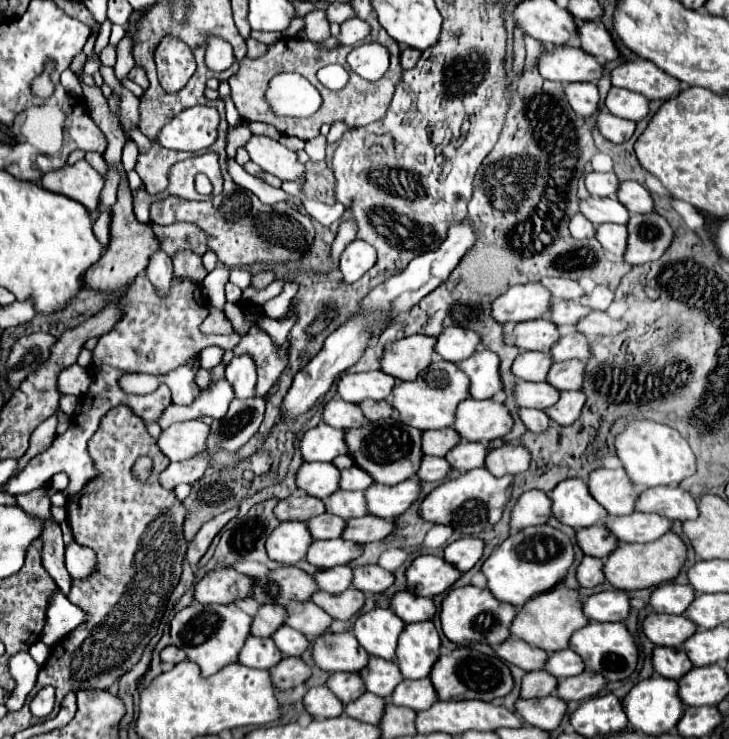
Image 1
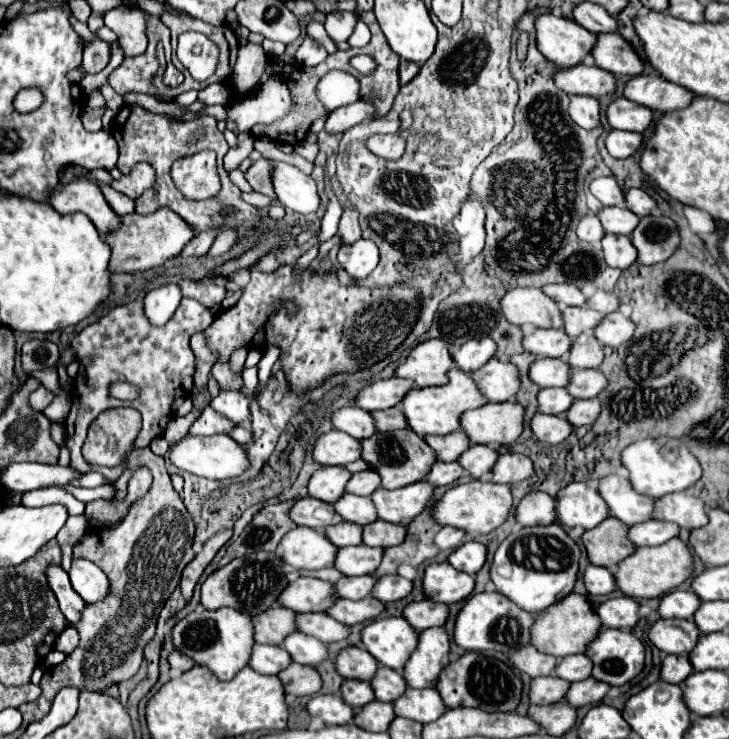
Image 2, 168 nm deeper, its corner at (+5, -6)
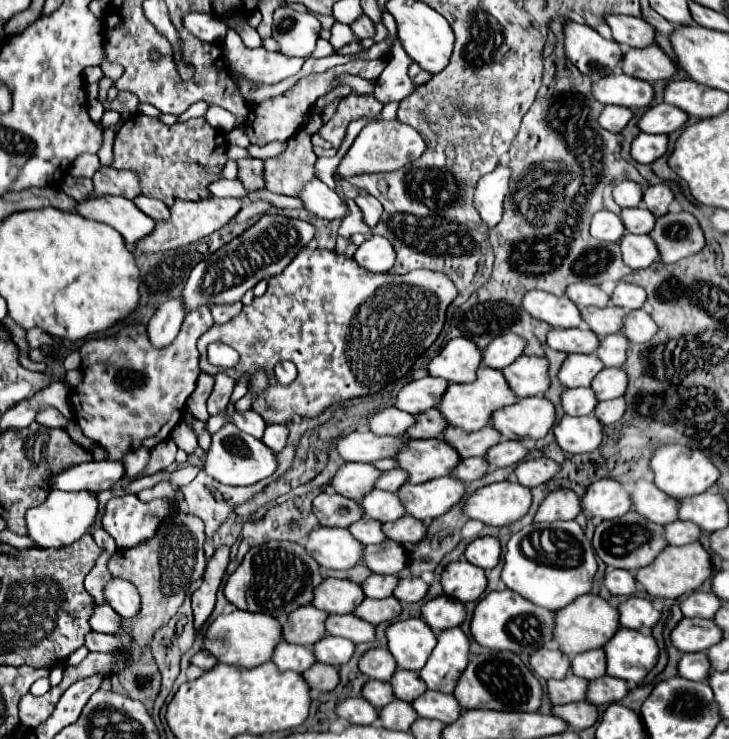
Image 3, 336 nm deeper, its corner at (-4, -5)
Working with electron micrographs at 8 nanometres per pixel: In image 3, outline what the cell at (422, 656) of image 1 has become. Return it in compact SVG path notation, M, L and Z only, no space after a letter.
M453 627L453 629L445 629L437 635L437 647L429 655L429 661L425 663L425 667L421 669L419 675L427 683L427 689L435 689L441 693L453 693L453 687L455 687L461 671L465 671L467 663L469 663L469 639L459 627Z

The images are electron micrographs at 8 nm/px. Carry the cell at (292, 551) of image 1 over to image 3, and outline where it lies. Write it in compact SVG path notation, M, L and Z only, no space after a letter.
M317 527L313 529L305 541L305 551L327 569L349 569L361 561L363 545L353 539L347 529L333 527Z

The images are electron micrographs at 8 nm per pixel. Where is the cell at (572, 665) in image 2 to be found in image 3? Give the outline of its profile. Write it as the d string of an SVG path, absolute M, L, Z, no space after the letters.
M603 649L597 651L585 651L573 657L571 661L571 673L577 677L583 677L587 681L603 677L605 675L605 653Z

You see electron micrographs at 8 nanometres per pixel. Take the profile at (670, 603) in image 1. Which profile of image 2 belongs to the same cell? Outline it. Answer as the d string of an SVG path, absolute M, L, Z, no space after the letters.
M674 590L660 598L660 616L662 618L692 618L694 612L700 608L702 600L688 590Z

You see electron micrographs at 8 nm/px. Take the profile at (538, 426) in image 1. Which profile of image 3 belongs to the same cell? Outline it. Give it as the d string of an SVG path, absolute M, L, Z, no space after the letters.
M563 415L563 419L553 429L559 447L567 453L589 453L595 451L603 437L603 425L595 415L587 417L571 417Z

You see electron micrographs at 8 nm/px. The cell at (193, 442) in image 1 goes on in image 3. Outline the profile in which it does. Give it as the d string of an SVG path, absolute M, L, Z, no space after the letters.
M227 425L225 429L217 431L213 435L211 447L201 455L201 467L207 475L217 479L225 485L253 485L265 477L269 477L277 469L275 453L263 445L263 441L239 431L233 425Z

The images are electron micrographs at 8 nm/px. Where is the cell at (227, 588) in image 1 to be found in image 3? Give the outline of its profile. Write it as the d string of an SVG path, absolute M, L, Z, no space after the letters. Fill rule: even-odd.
M273 541L273 543L265 543L261 547L253 547L245 555L243 563L227 579L223 595L237 609L259 611L259 613L273 615L275 619L283 621L291 611L313 601L313 589L321 581L323 579L319 575L317 561L311 559L309 555L305 555L305 549L299 543ZM255 555L257 555L257 569L255 569Z

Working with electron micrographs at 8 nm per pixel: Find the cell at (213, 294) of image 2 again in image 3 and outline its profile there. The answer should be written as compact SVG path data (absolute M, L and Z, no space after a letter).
M239 301L237 303L229 303L229 305L209 305L215 323L227 323L227 321L231 321L241 311L241 307L243 305Z

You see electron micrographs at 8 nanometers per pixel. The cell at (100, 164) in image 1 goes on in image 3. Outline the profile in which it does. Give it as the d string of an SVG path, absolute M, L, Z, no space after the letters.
M139 195L139 197L133 199L133 203L135 203L137 209L141 209L147 217L151 217L151 219L155 219L155 221L157 221L157 219L169 219L169 209L167 209L167 205L161 203L161 201L157 201L157 199Z

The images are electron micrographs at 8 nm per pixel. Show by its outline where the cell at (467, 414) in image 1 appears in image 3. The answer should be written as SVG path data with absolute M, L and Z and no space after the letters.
M545 397L519 399L491 415L491 425L503 439L541 439L555 423L555 409Z

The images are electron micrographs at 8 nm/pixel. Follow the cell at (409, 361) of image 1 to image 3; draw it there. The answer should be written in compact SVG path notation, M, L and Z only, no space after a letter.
M459 337L451 339L439 355L435 355L427 369L433 377L443 377L449 383L471 383L475 379L475 371L481 363L481 351L473 341Z

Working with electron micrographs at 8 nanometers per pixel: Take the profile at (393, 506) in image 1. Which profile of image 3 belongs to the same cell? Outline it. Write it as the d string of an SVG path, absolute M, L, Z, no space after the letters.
M449 475L419 485L405 483L397 491L397 497L401 499L407 515L419 521L431 521L449 511L455 503L459 503L463 493L463 483L459 479L451 479Z

